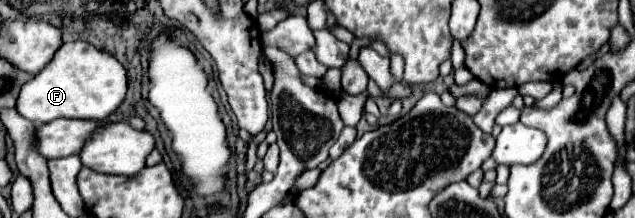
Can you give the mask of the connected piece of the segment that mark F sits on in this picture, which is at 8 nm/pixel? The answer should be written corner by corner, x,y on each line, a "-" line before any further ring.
76,40
62,44
52,62
22,86
16,108
34,124
56,118
104,120
124,102
126,86
126,70
112,54
96,50
84,40

